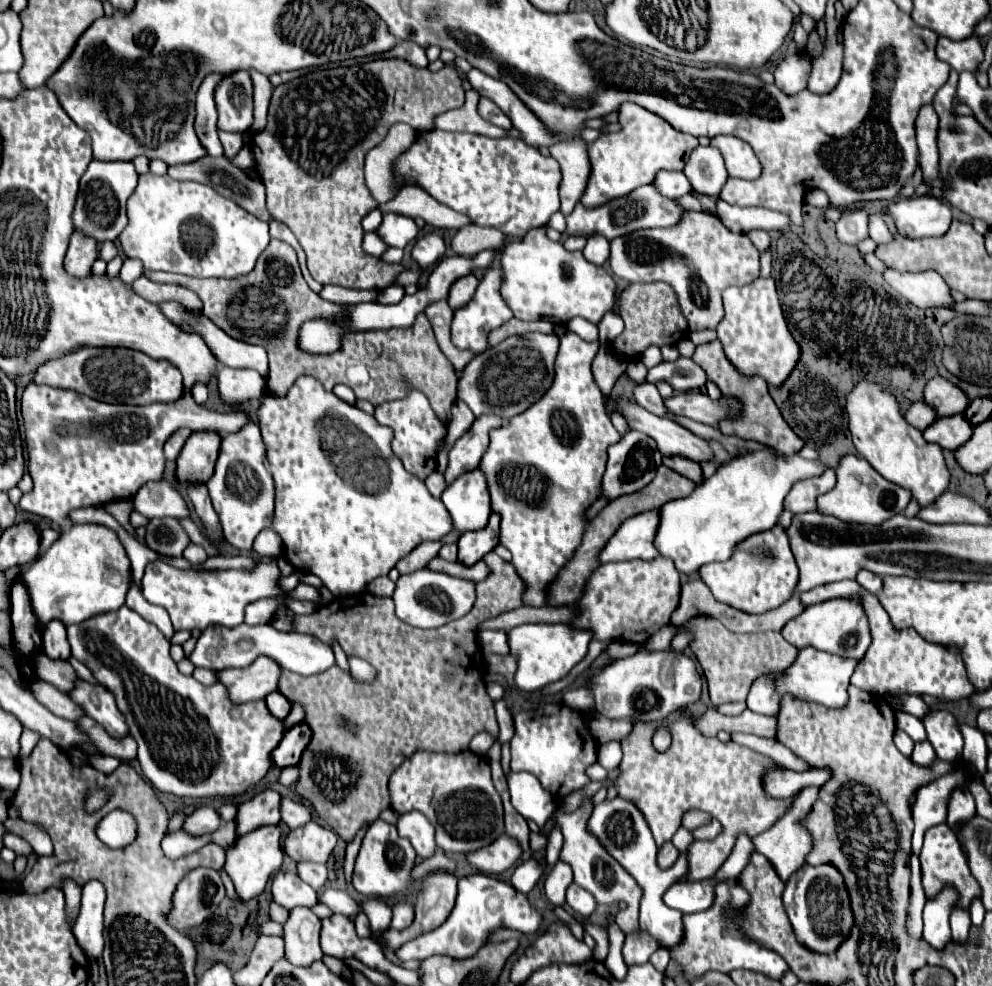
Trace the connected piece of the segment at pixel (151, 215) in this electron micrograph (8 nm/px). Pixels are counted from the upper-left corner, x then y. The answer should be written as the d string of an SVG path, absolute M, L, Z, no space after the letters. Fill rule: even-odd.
M148 172L148 174L140 176L138 186L136 186L136 194L132 194L132 198L128 200L128 220L130 220L128 226L120 234L120 244L122 244L122 250L128 258L140 258L144 262L144 270L164 270L164 272L176 272L176 274L186 274L186 276L194 276L194 278L238 278L238 276L250 274L254 270L256 258L264 252L264 248L270 242L268 224L264 220L260 220L254 214L246 212L236 202L220 196L212 186L206 186L206 184L200 184L200 182L180 182L180 180L170 178L168 174L156 176L156 174Z

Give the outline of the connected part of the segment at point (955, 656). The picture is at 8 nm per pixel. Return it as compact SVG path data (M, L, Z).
M844 580L844 582L832 582L824 586L816 586L804 594L800 594L800 600L804 600L806 606L818 604L832 598L848 598L848 596L862 596L864 610L870 620L872 628L872 646L868 648L866 656L862 658L862 664L854 670L854 676L850 678L850 684L854 684L860 690L872 692L872 694L884 694L884 692L896 692L896 694L930 694L944 700L962 700L970 698L970 694L976 692L976 688L966 678L966 668L960 658L960 652L950 646L932 644L926 642L916 630L912 628L894 628L890 622L890 616L880 606L878 598L864 590L856 580Z

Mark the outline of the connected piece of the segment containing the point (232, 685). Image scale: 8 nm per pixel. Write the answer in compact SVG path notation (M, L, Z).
M260 656L246 668L228 668L218 672L218 678L228 686L232 700L244 704L276 692L280 672L282 668L278 666L278 662L268 656Z

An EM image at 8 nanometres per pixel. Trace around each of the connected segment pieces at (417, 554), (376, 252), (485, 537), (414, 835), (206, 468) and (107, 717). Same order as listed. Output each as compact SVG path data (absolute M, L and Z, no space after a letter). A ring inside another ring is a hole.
M446 536L442 540L438 540L438 542L422 542L408 556L400 558L398 564L396 564L396 568L400 570L400 574L410 574L410 572L420 570L420 568L424 568L438 554L438 550L444 544L446 544Z
M368 232L364 236L364 250L372 256L382 256L388 250L388 246L384 244L384 240L376 232Z
M492 512L486 528L464 532L458 540L458 562L472 566L478 560L482 560L498 544L498 530L500 530L500 516Z
M418 812L402 814L396 826L398 826L398 834L412 842L420 858L430 858L436 852L436 842L434 842L436 830L424 814L418 814Z
M212 430L192 432L176 462L178 464L176 478L182 482L188 482L188 478L200 478L200 482L206 482L212 476L218 450L220 450L218 432Z
M82 678L74 680L74 688L68 696L84 710L86 716L96 720L108 730L114 738L122 738L128 734L128 726L124 726L124 716L120 714L114 694L100 684L90 684Z

